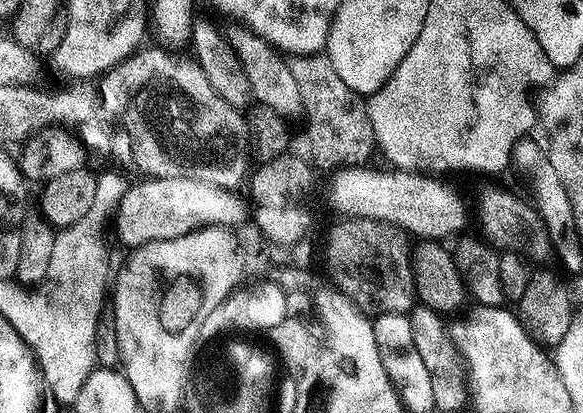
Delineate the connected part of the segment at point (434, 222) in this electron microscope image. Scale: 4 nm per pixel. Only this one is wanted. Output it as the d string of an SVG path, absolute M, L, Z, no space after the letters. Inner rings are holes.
M344 166L336 169L329 180L329 204L335 211L341 212L342 217L371 218L394 224L396 228L404 230L410 237L423 240L440 241L441 236L449 236L452 232L460 233L465 224L465 206L458 194L449 189L441 180L433 176L421 176L417 170L388 170L369 168L370 166Z

